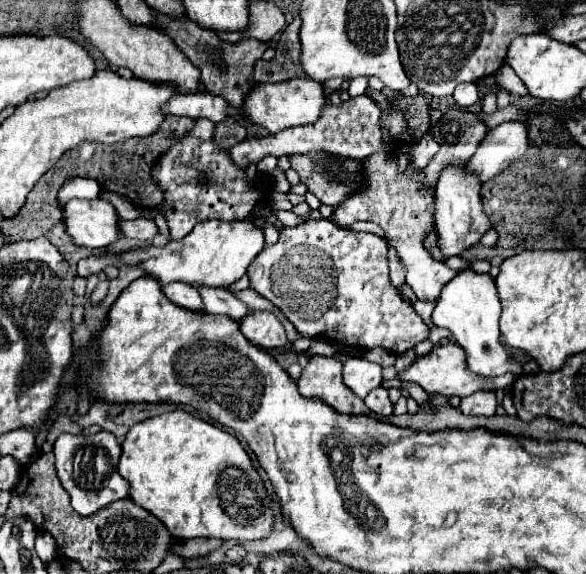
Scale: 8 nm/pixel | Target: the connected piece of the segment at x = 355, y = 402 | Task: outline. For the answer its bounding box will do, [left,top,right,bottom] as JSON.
[297,356,373,414]

